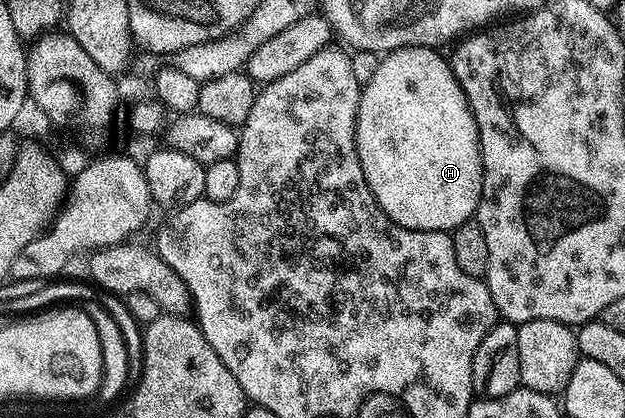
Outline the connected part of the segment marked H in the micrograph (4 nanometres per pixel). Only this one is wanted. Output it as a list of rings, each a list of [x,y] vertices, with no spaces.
[[[408,46],[402,50],[390,50],[380,59],[381,62],[373,70],[369,79],[364,79],[361,87],[361,99],[357,104],[357,122],[354,124],[355,140],[359,152],[359,164],[363,168],[363,176],[375,196],[375,200],[383,208],[383,212],[392,222],[398,222],[409,230],[443,230],[451,232],[459,224],[470,221],[476,215],[477,205],[481,199],[483,188],[483,164],[481,163],[481,145],[479,132],[475,124],[475,116],[469,107],[463,88],[455,80],[453,70],[448,61],[440,58],[436,49],[427,46]]]

